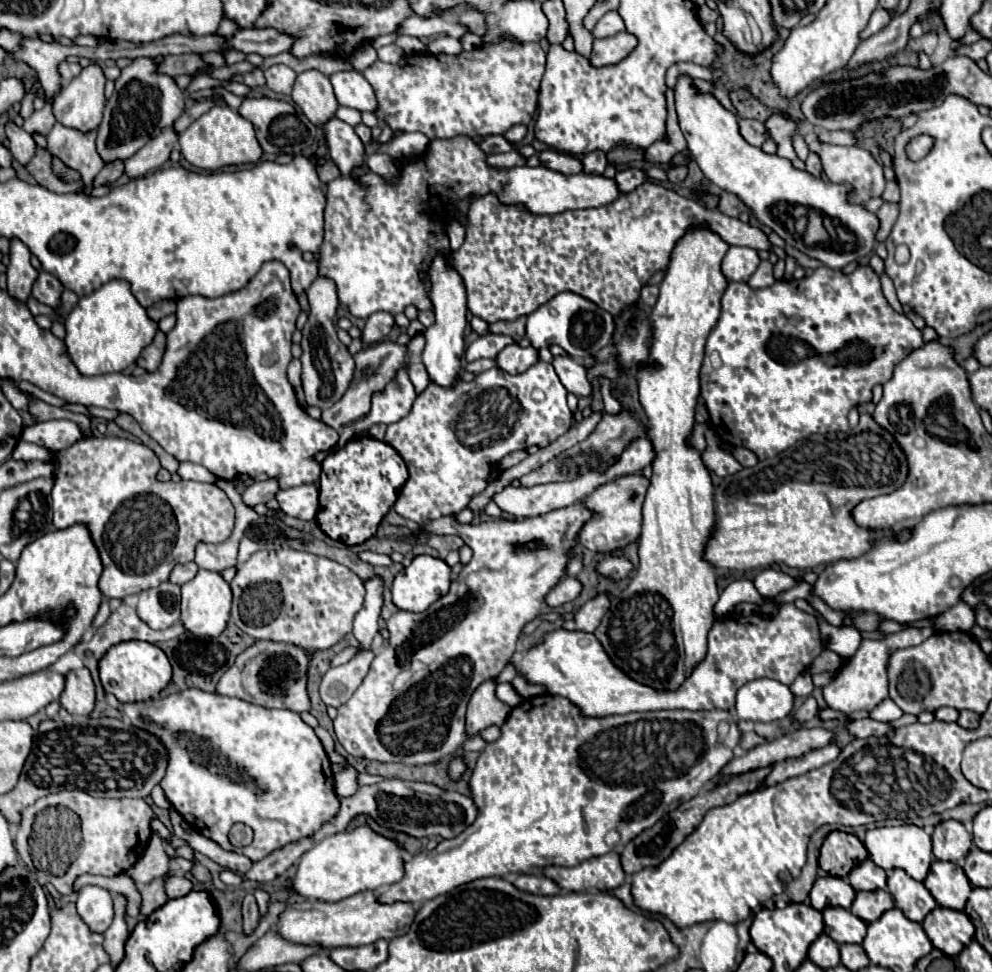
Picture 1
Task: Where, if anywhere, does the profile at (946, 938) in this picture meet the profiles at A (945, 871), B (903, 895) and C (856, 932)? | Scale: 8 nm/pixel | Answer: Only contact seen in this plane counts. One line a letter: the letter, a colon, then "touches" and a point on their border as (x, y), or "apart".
A: touches (950, 908)
B: touches (928, 914)
C: apart

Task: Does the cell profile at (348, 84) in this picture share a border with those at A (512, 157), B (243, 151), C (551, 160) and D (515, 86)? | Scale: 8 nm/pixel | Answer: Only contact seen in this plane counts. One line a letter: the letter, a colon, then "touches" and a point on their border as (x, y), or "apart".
A: apart
B: apart
C: apart
D: touches (373, 91)

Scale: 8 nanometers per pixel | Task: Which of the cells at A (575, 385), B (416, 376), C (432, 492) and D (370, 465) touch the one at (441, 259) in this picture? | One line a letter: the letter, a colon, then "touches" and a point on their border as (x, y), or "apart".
A: apart
B: touches (426, 370)
C: touches (445, 385)
D: apart

